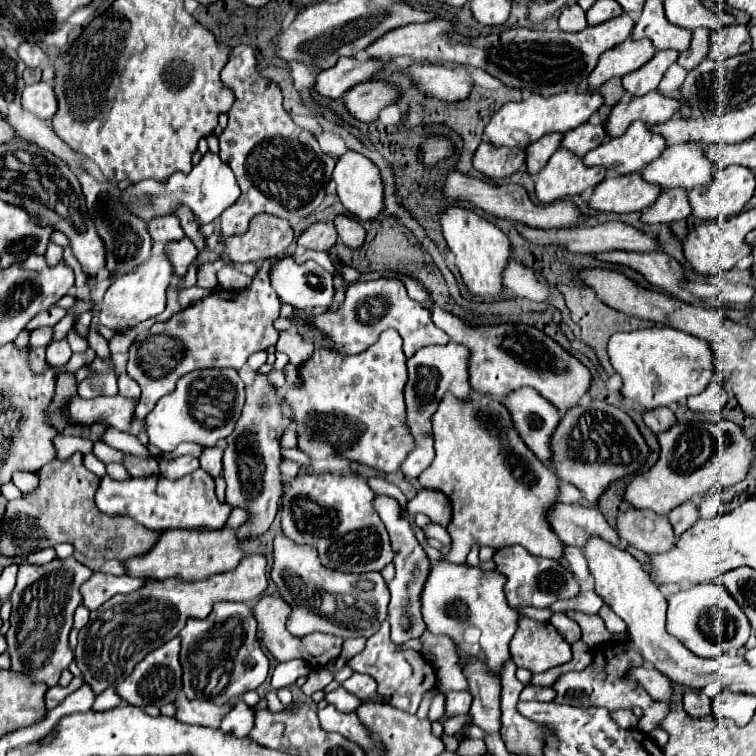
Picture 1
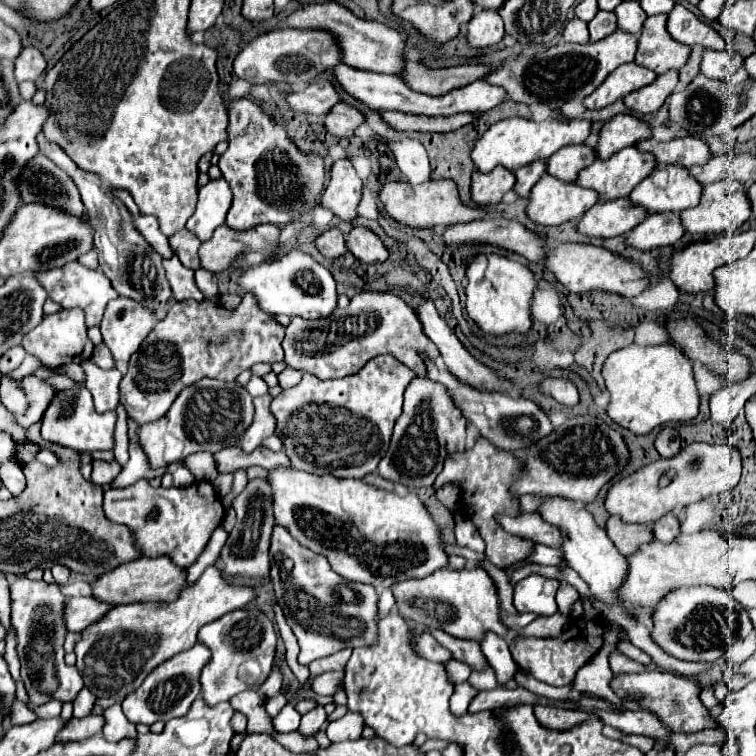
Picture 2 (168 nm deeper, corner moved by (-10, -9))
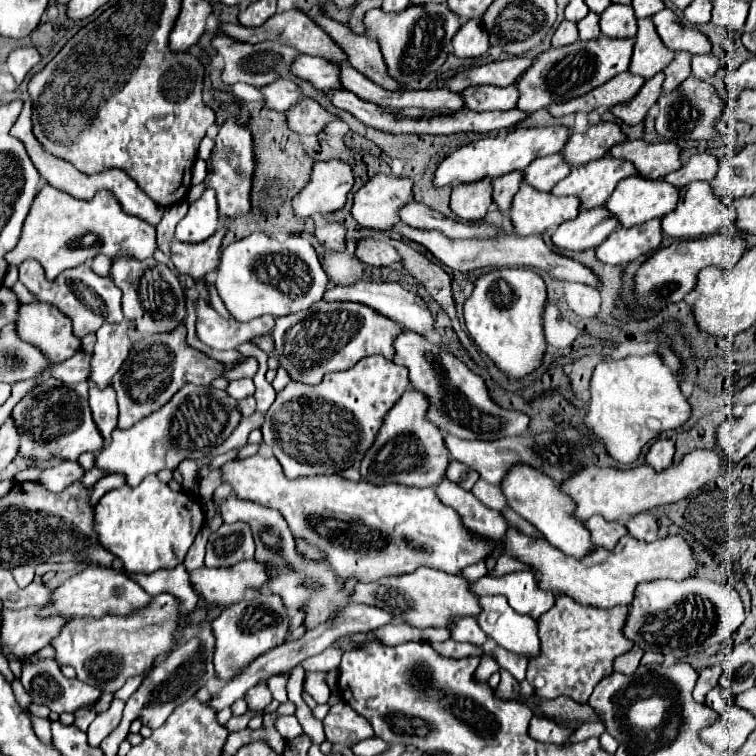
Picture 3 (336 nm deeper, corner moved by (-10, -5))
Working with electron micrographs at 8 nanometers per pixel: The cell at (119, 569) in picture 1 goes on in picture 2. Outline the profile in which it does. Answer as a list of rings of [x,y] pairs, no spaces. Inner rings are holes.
[[[73,582],[73,584],[63,584],[61,592],[67,598],[71,598],[71,596],[87,596],[87,594],[91,594],[91,588],[89,588],[89,582]]]

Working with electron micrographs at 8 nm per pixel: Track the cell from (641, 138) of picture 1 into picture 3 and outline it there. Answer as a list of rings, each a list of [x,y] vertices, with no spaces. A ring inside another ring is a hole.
[[[599,158],[587,162],[583,166],[575,166],[567,178],[563,178],[551,192],[559,196],[579,196],[581,208],[603,206],[607,198],[613,194],[615,186],[635,174],[635,166],[627,160],[619,158]]]

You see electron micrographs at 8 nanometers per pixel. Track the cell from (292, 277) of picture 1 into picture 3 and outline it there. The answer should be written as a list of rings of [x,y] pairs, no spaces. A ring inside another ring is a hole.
[[[253,232],[251,236],[239,240],[239,242],[233,242],[223,250],[221,262],[219,262],[219,278],[215,282],[225,306],[239,322],[249,322],[263,314],[287,316],[287,314],[307,310],[307,308],[311,308],[311,304],[323,300],[327,284],[329,284],[329,278],[327,278],[325,270],[321,268],[317,252],[309,240],[299,238],[299,236],[287,236],[283,240],[273,240],[261,232]]]

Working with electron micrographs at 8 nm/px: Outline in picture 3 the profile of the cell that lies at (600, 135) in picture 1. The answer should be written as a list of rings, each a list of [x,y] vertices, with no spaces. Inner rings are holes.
[[[551,154],[547,158],[537,158],[525,168],[525,182],[535,186],[537,190],[551,190],[563,176],[567,176],[571,168],[563,162],[563,154]]]

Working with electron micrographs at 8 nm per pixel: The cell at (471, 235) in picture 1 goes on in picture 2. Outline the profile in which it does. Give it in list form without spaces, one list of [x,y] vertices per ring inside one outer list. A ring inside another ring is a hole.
[[[481,254],[475,256],[469,262],[467,268],[467,300],[465,310],[467,316],[489,336],[507,336],[507,334],[519,334],[525,336],[531,330],[531,298],[533,290],[537,286],[533,272],[515,262],[507,260],[499,254]]]

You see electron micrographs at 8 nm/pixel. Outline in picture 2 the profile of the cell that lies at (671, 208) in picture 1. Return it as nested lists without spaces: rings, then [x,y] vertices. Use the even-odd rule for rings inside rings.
[[[651,214],[651,218],[645,218],[627,234],[625,244],[645,252],[673,246],[683,234],[685,230],[679,226],[679,214]]]

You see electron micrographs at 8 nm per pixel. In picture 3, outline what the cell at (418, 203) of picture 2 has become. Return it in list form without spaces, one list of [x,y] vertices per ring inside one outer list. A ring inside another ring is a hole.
[[[377,174],[355,194],[351,214],[361,226],[391,230],[401,222],[399,210],[413,200],[411,188],[411,178]]]

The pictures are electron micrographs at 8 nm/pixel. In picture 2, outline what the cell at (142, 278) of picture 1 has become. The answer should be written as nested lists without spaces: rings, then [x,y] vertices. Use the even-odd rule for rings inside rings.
[[[123,296],[111,300],[101,320],[103,342],[113,354],[115,362],[127,362],[139,348],[143,338],[151,332],[157,318],[147,314],[139,302],[131,302]]]

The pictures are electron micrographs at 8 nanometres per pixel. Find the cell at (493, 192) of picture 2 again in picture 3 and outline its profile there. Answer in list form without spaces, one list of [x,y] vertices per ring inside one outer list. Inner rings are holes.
[[[491,178],[483,182],[471,182],[471,186],[453,186],[451,210],[463,220],[483,220],[493,204]]]

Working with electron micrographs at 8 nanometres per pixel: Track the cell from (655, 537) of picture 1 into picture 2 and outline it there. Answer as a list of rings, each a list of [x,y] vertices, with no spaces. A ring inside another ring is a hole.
[[[615,516],[607,518],[605,532],[607,532],[609,540],[615,544],[615,548],[623,556],[631,554],[631,550],[635,550],[635,546],[641,546],[643,542],[651,542],[653,540],[649,526],[643,526],[643,524],[623,524]]]

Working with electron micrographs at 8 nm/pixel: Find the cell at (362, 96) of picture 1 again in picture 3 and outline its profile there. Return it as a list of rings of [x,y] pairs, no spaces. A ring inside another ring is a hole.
[[[303,98],[299,104],[295,104],[289,114],[287,114],[287,122],[289,128],[297,134],[311,134],[317,136],[325,130],[325,126],[335,120],[337,116],[329,114],[321,104],[317,104],[311,98]]]

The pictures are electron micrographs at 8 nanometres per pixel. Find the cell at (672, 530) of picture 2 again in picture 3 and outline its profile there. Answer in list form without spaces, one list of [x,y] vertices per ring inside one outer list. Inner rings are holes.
[[[643,512],[643,514],[637,514],[637,516],[631,516],[627,522],[625,522],[629,534],[637,540],[643,540],[643,542],[653,542],[657,540],[657,534],[659,534],[659,522],[653,514],[649,512]]]

